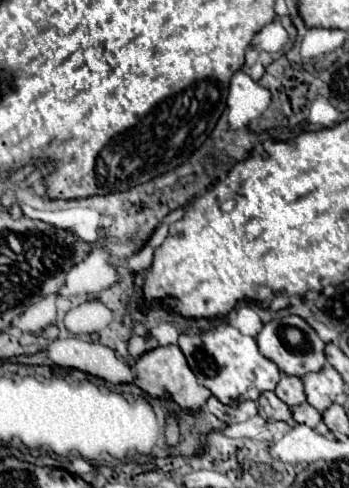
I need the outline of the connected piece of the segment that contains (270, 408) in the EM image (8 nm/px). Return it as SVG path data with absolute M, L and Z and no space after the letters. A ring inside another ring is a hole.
M263 393L259 405L261 405L261 413L265 417L271 417L275 421L289 421L291 419L291 409L275 393Z

